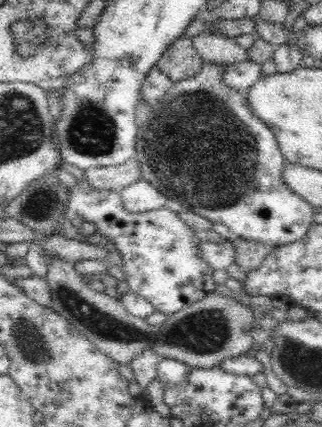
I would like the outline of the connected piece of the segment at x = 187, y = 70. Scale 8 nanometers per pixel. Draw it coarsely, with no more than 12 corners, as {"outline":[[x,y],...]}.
{"outline":[[177,38],[157,62],[172,82],[204,64],[189,38]]}

